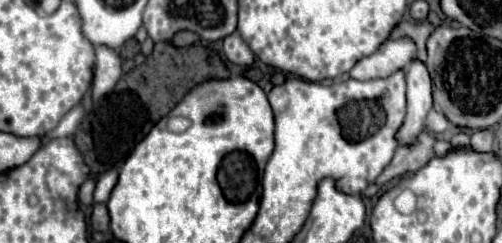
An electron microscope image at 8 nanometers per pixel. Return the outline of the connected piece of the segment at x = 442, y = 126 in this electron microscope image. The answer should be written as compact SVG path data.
M431 111L427 115L427 129L435 135L443 135L449 129L449 121L447 121L447 117L443 117L443 113Z

